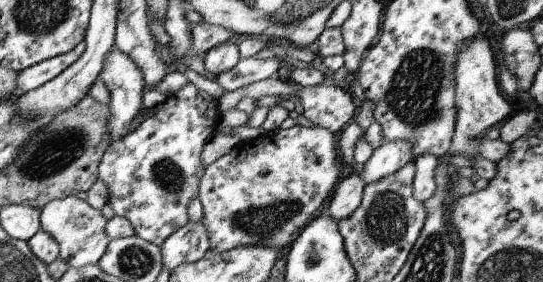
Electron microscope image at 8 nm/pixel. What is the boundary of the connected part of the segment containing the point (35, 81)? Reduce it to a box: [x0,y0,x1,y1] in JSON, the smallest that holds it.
[16,42,84,94]

